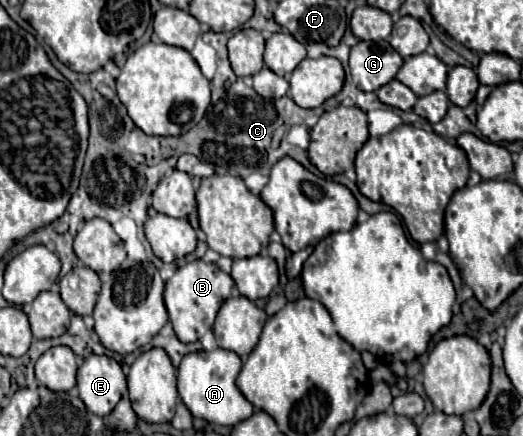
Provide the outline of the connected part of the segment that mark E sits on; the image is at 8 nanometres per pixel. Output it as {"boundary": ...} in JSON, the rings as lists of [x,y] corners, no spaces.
{"boundary":[[[92,354],[78,368],[76,386],[90,412],[96,416],[108,416],[126,394],[126,376],[116,360]]]}

